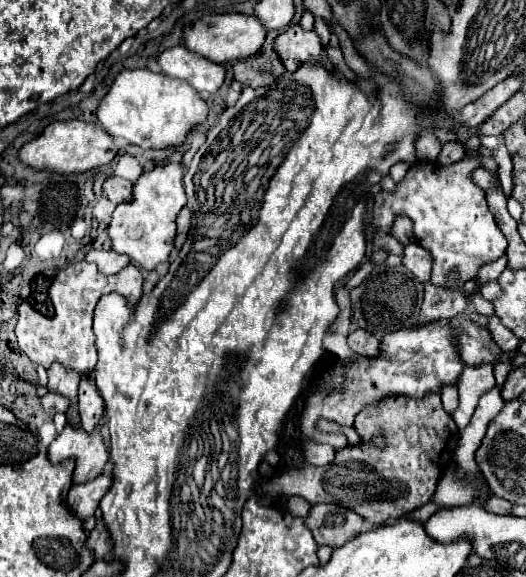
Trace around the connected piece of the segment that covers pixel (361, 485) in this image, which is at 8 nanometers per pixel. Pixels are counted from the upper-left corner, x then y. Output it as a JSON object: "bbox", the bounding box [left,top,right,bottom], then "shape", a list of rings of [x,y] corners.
{"bbox":[279,393,459,525],"shape":[[[429,393],[419,399],[407,395],[383,397],[357,413],[355,429],[363,441],[371,439],[371,435],[379,431],[385,433],[387,447],[345,447],[337,451],[335,461],[329,463],[329,467],[303,467],[283,473],[279,477],[279,493],[299,495],[311,505],[337,503],[359,513],[369,525],[383,525],[433,499],[437,483],[447,461],[453,459],[453,449],[459,439],[459,429],[451,415],[445,413],[437,393]]]}

